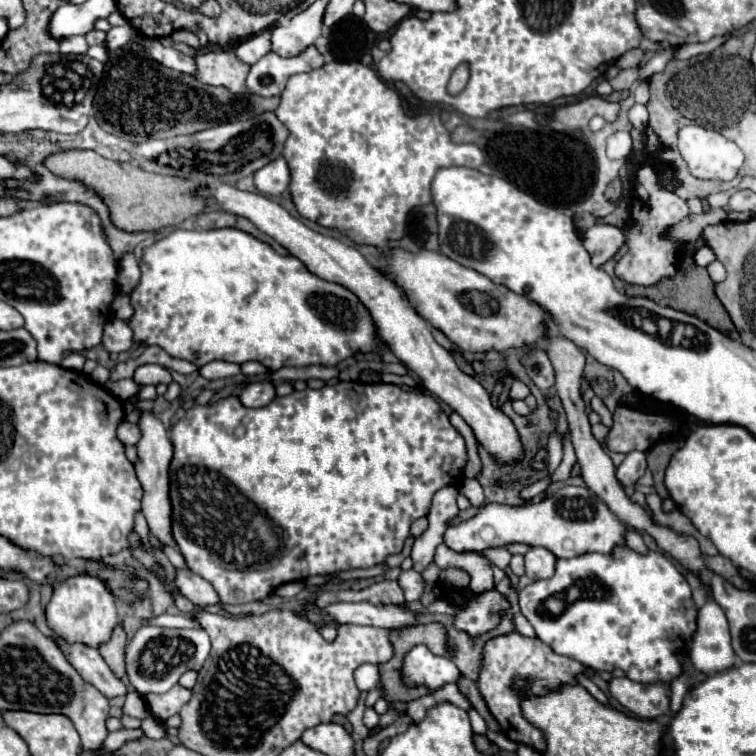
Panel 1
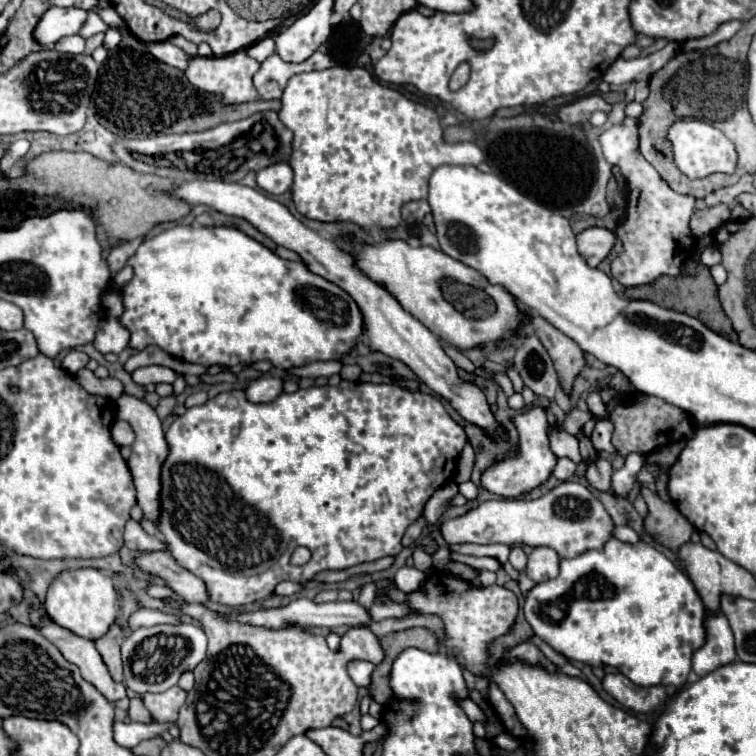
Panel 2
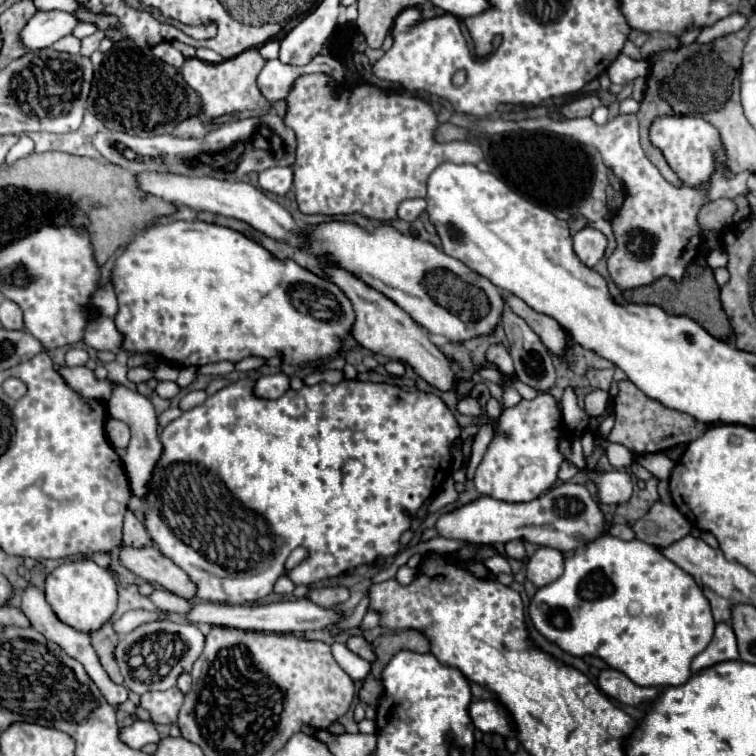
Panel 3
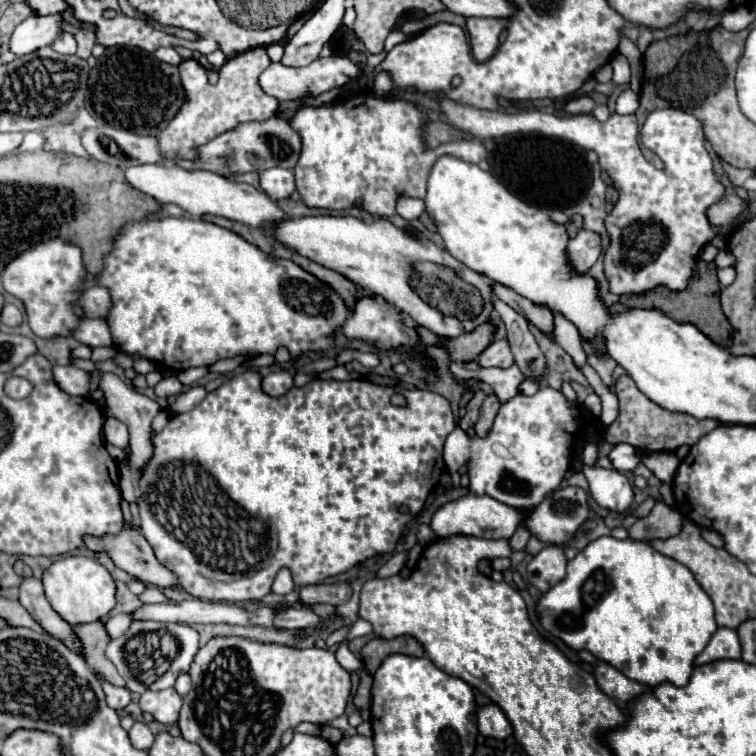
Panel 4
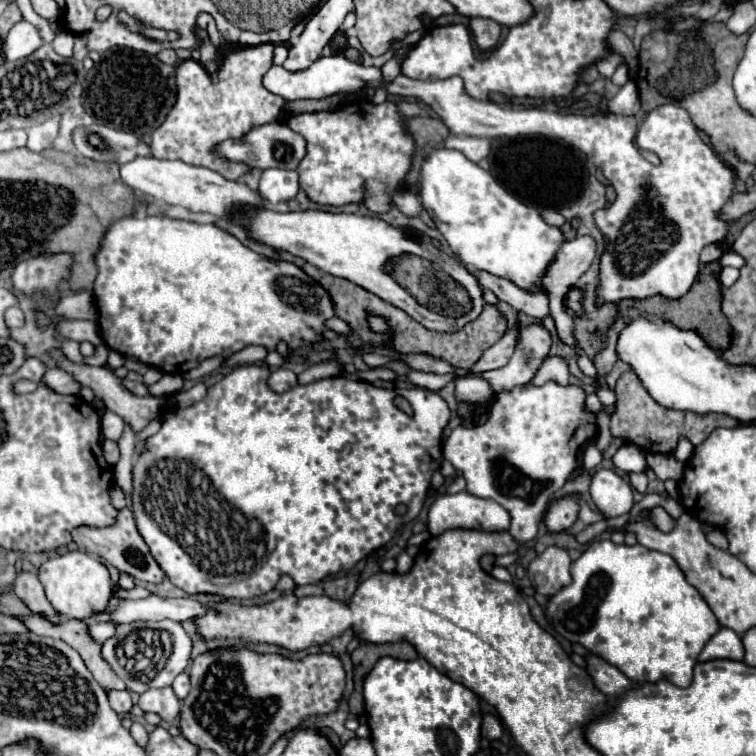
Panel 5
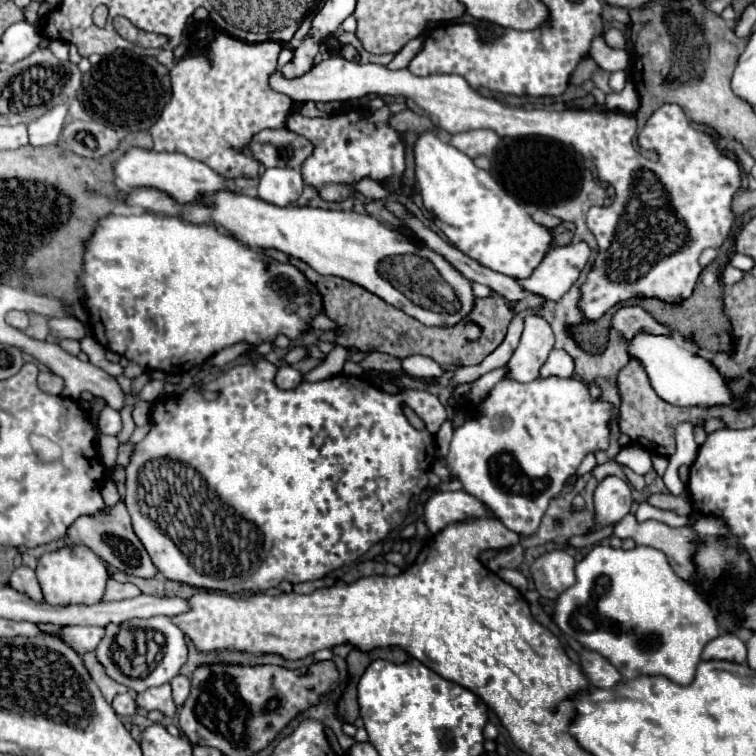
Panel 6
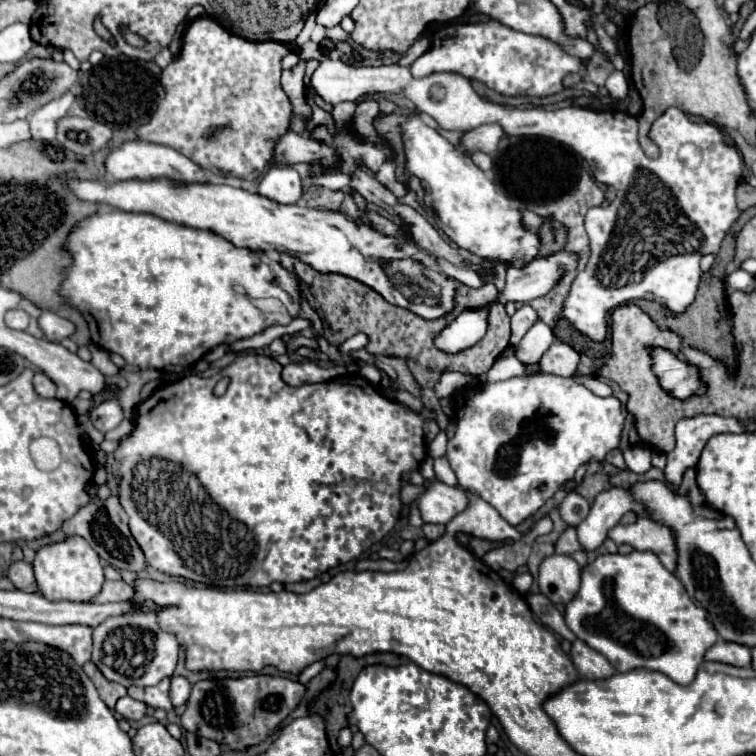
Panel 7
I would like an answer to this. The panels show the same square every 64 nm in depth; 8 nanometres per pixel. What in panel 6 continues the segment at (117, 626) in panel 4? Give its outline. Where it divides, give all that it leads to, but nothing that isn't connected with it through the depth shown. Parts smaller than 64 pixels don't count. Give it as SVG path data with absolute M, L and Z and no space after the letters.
M68 626L62 628L60 638L68 642L78 654L86 654L88 650L94 650L100 640L104 638L104 628L100 626Z

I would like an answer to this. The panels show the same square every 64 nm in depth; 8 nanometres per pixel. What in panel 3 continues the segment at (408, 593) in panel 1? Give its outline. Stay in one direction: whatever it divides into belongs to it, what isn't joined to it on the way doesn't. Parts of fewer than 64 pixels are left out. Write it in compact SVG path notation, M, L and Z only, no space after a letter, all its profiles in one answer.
M404 564L404 566L400 566L398 572L396 572L396 580L398 580L402 586L408 586L408 584L412 584L412 580L414 580L417 573L417 569L410 568L410 566Z

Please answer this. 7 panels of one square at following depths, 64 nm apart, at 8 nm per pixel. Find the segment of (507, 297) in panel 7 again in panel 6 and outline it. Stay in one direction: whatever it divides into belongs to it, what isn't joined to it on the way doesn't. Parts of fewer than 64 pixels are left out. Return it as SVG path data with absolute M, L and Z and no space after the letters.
M586 242L558 246L550 250L544 262L534 270L532 278L518 280L518 284L534 294L540 294L552 302L560 302L560 298L572 288L578 280L580 272L590 260L590 246Z

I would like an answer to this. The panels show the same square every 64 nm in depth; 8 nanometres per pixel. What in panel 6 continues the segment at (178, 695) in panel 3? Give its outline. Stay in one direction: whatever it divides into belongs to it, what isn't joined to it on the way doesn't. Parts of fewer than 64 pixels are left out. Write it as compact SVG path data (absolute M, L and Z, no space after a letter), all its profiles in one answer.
M158 686L158 688L152 688L152 690L146 690L142 694L138 694L136 698L136 704L144 710L158 710L162 712L164 716L172 718L178 710L174 698L172 698L172 690L170 686Z

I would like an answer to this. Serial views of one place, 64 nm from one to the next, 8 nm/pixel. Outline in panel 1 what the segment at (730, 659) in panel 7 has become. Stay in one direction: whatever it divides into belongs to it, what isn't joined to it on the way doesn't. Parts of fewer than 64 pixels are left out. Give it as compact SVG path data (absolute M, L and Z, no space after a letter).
M708 600L698 610L696 632L690 642L690 658L694 668L704 674L722 672L736 662L730 644L728 620L714 600Z

